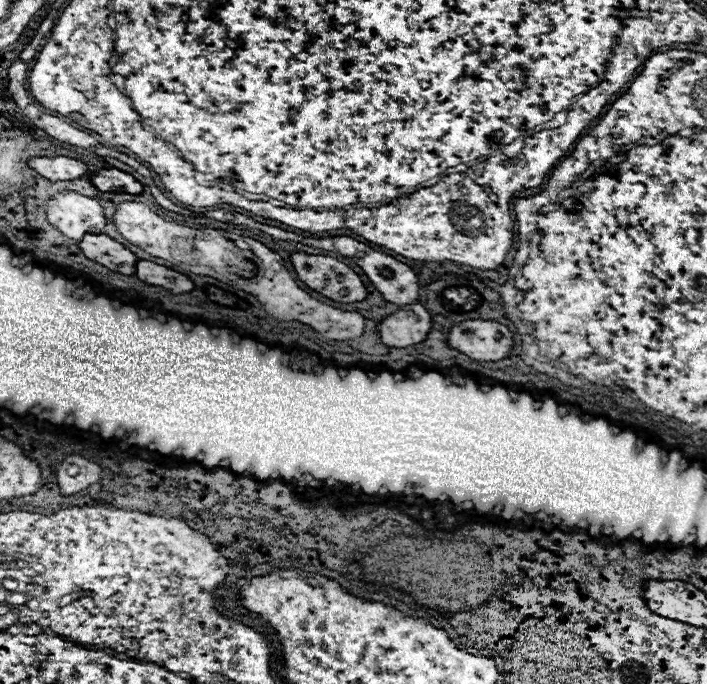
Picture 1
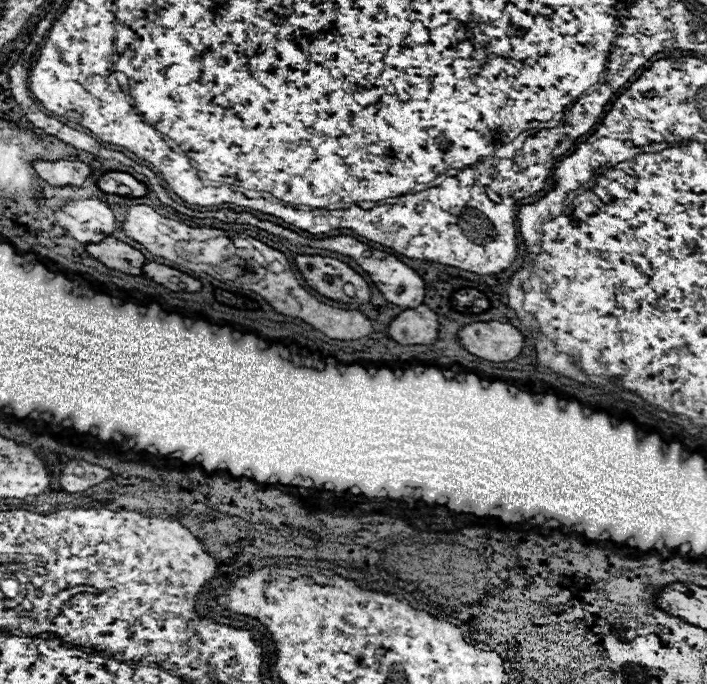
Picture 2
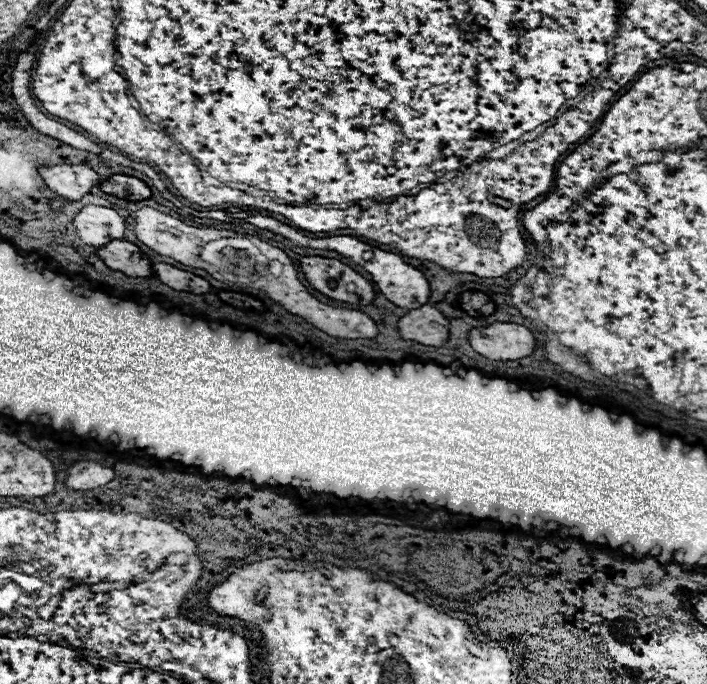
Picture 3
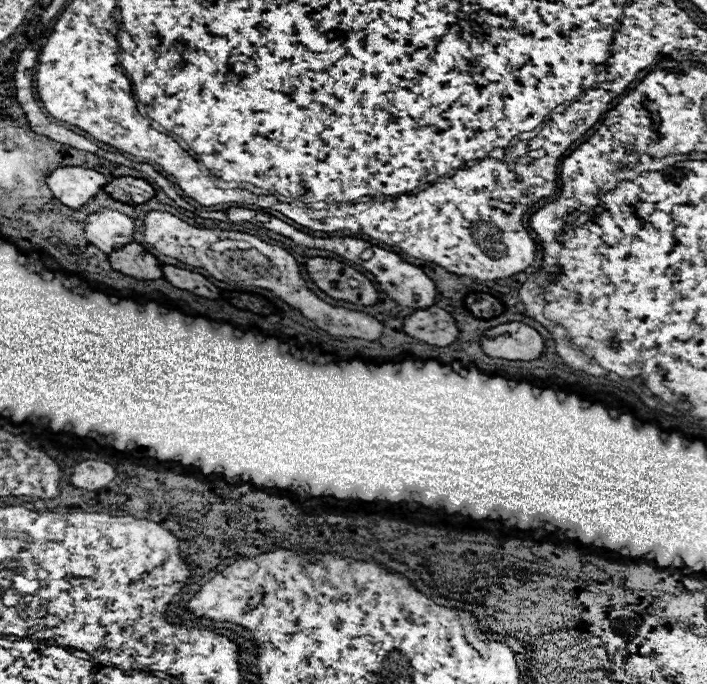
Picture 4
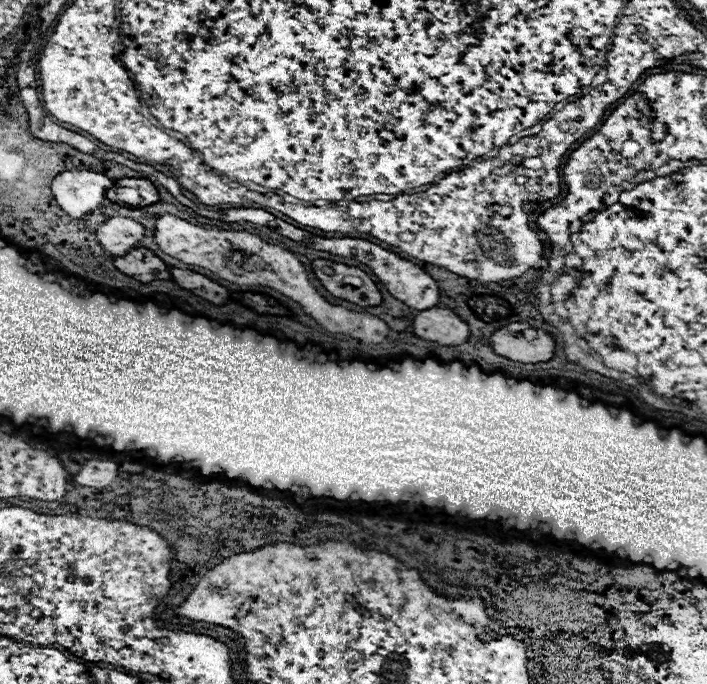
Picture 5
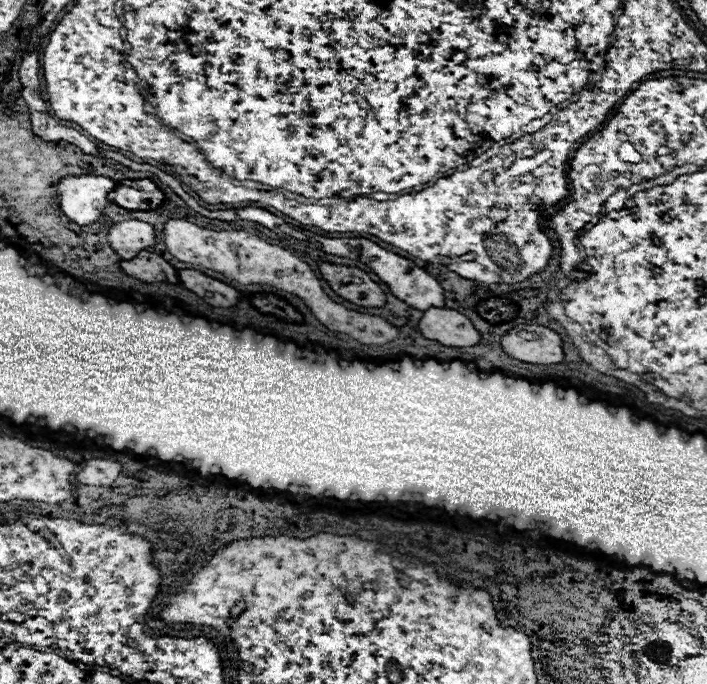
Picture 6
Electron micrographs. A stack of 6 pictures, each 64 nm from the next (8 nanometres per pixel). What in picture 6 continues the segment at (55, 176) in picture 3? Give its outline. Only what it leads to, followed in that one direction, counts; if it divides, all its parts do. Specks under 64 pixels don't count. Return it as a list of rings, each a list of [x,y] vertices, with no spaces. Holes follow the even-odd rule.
[[[78,176],[78,178],[64,178],[58,184],[60,206],[70,220],[80,226],[90,226],[98,220],[98,210],[94,210],[94,200],[108,198],[116,184],[104,176]],[[70,180],[70,186],[66,184]]]

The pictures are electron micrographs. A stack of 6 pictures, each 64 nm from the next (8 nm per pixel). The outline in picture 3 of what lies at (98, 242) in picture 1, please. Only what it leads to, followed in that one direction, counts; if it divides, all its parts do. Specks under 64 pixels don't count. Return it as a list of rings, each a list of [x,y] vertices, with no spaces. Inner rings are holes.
[[[112,240],[104,248],[98,248],[98,256],[106,262],[106,266],[120,270],[128,276],[134,276],[134,278],[154,276],[150,258],[144,252],[140,252],[136,244],[130,244],[124,240]]]

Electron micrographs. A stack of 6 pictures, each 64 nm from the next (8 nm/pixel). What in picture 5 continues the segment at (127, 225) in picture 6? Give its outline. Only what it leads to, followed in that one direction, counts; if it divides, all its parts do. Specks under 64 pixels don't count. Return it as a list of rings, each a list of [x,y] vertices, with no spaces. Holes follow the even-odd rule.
[[[110,218],[106,224],[98,228],[96,238],[104,246],[106,252],[114,256],[124,256],[128,250],[140,246],[144,240],[146,228],[130,218]]]

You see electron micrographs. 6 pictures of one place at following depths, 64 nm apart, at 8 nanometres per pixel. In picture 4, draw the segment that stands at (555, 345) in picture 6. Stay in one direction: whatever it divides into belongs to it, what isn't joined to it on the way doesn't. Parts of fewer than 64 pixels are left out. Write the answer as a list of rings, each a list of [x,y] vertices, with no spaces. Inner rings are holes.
[[[508,322],[486,330],[480,346],[492,358],[536,360],[542,356],[546,342],[534,328],[522,322]]]

